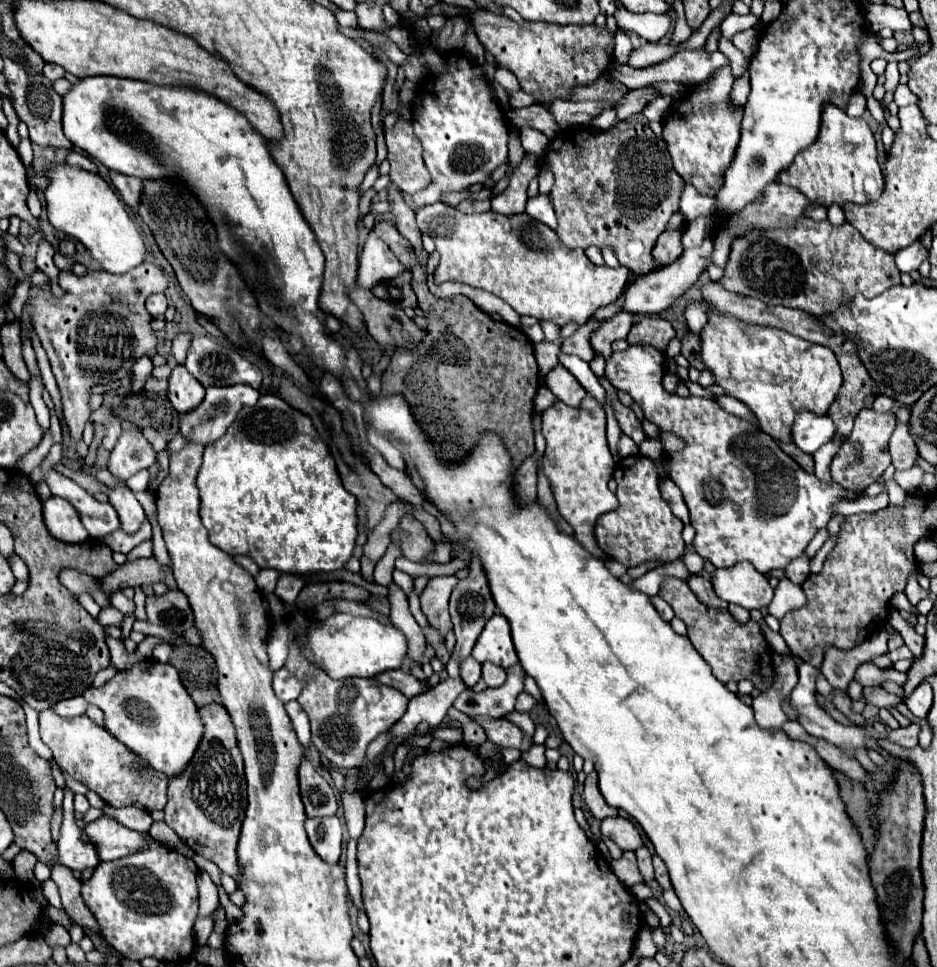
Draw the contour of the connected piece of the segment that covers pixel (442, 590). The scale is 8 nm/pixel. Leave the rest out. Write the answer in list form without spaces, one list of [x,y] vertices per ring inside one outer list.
[[[456,576],[430,578],[420,596],[422,612],[428,616],[428,622],[432,622],[432,626],[440,630],[442,636],[446,636],[446,632],[452,628],[448,614],[448,598],[456,584],[458,584]]]

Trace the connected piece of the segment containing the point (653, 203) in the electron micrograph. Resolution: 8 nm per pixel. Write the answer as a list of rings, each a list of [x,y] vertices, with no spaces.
[[[622,120],[604,132],[590,130],[564,130],[552,142],[542,162],[544,170],[554,174],[554,186],[550,200],[558,216],[558,238],[572,250],[588,246],[612,246],[620,264],[632,268],[636,276],[648,274],[658,268],[652,250],[658,236],[666,230],[668,220],[678,210],[680,196],[684,190],[684,180],[678,176],[672,164],[666,142],[654,132],[644,132],[644,126],[638,122]]]

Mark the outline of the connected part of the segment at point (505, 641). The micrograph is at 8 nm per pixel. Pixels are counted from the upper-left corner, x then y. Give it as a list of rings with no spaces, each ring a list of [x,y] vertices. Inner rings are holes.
[[[494,614],[486,622],[472,650],[472,658],[476,662],[494,662],[502,668],[510,668],[518,664],[518,656],[510,638],[510,626],[504,620],[504,616]]]

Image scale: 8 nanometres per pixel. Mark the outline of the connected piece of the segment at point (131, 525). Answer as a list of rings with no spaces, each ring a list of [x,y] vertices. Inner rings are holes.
[[[120,480],[108,494],[110,498],[110,504],[114,506],[114,510],[118,512],[120,520],[122,520],[122,530],[126,532],[136,532],[142,522],[146,520],[146,514],[144,514],[144,508],[140,506],[140,502],[136,500],[134,492],[126,486],[124,480]]]

